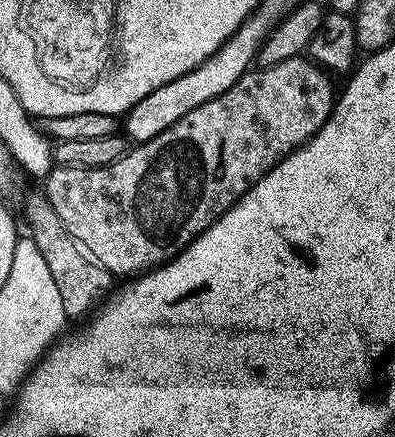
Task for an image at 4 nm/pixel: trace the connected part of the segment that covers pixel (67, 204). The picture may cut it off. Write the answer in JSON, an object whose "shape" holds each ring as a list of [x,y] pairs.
{"shape":[[[310,57],[289,59],[280,61],[271,67],[251,69],[223,95],[216,96],[206,104],[200,105],[199,108],[192,109],[186,116],[180,117],[170,128],[164,129],[162,133],[152,137],[146,143],[131,146],[125,155],[120,156],[109,167],[55,166],[50,174],[45,176],[44,194],[50,198],[52,209],[56,209],[56,213],[60,213],[60,221],[64,221],[66,230],[72,233],[72,237],[76,241],[80,241],[89,249],[92,257],[96,257],[96,261],[100,261],[100,265],[104,265],[104,269],[108,269],[111,276],[137,277],[155,267],[162,266],[170,259],[175,259],[196,236],[208,230],[245,191],[255,187],[280,160],[285,159],[302,144],[307,143],[326,124],[326,119],[334,110],[336,102],[336,87],[334,91],[329,78],[331,79],[331,76]]]}

